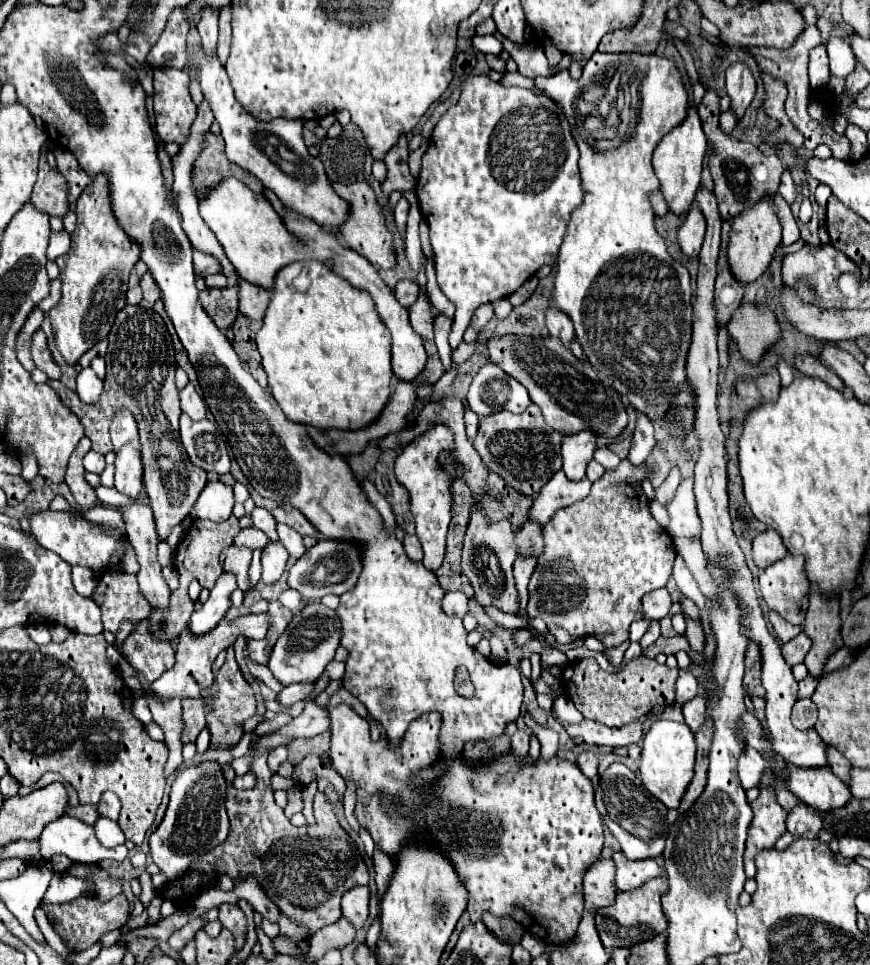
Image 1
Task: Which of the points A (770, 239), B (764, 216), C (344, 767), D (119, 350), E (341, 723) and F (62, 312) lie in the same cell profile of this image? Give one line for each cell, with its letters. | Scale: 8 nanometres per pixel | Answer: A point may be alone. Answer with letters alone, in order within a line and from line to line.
A B
C E
D
F

